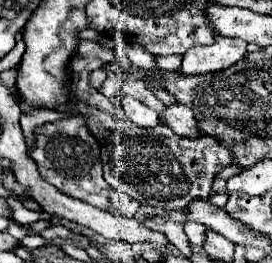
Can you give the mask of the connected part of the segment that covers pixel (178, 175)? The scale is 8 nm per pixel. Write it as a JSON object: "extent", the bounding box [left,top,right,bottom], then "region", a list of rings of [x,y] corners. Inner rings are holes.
{"extent":[60,41,236,211],"region":[[[80,41],[78,49],[72,57],[72,63],[70,63],[72,91],[70,91],[68,103],[64,107],[60,107],[60,111],[64,111],[64,109],[70,109],[72,105],[76,105],[82,115],[88,115],[88,125],[102,147],[106,181],[112,187],[116,187],[118,191],[128,193],[142,205],[152,205],[152,207],[160,207],[160,209],[176,209],[178,211],[178,209],[184,209],[196,197],[208,199],[214,175],[218,175],[228,165],[234,165],[236,159],[232,157],[232,153],[228,153],[228,149],[224,149],[224,145],[220,145],[220,141],[216,141],[216,137],[202,135],[198,139],[186,139],[186,137],[178,137],[176,133],[172,133],[172,129],[168,129],[168,125],[164,125],[164,123],[158,125],[156,129],[142,129],[142,127],[134,125],[118,105],[114,105],[108,97],[104,97],[98,89],[94,89],[90,85],[90,73],[112,63],[114,57],[116,57],[116,51],[112,47],[104,47],[98,41]]]}

